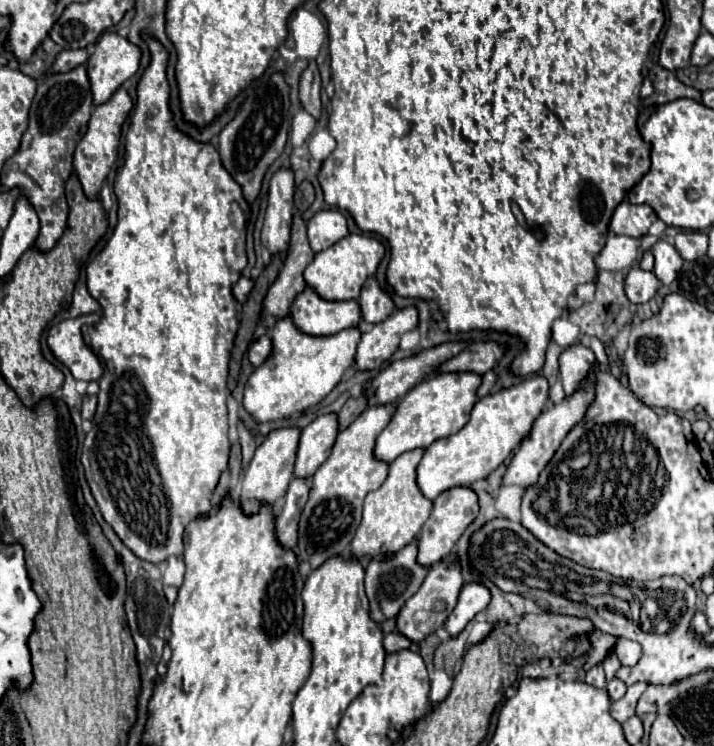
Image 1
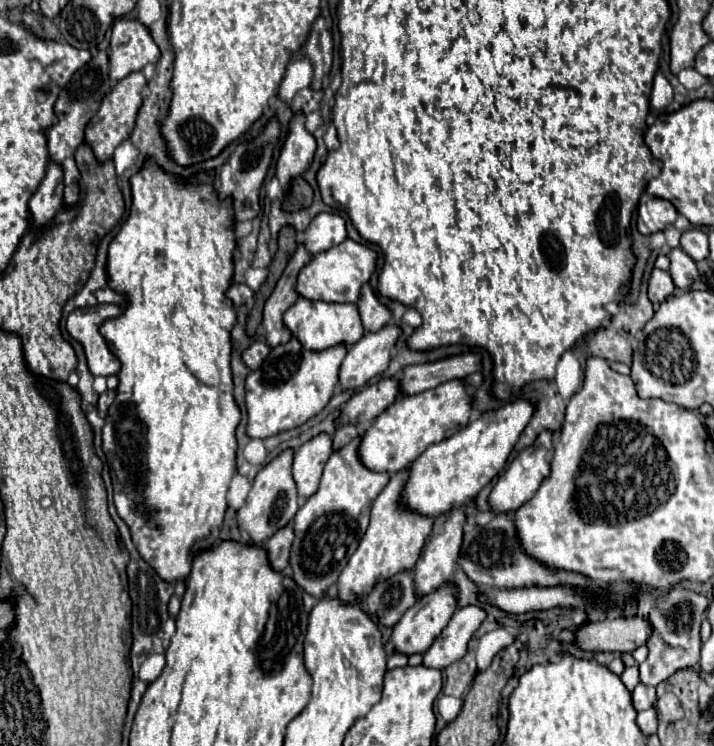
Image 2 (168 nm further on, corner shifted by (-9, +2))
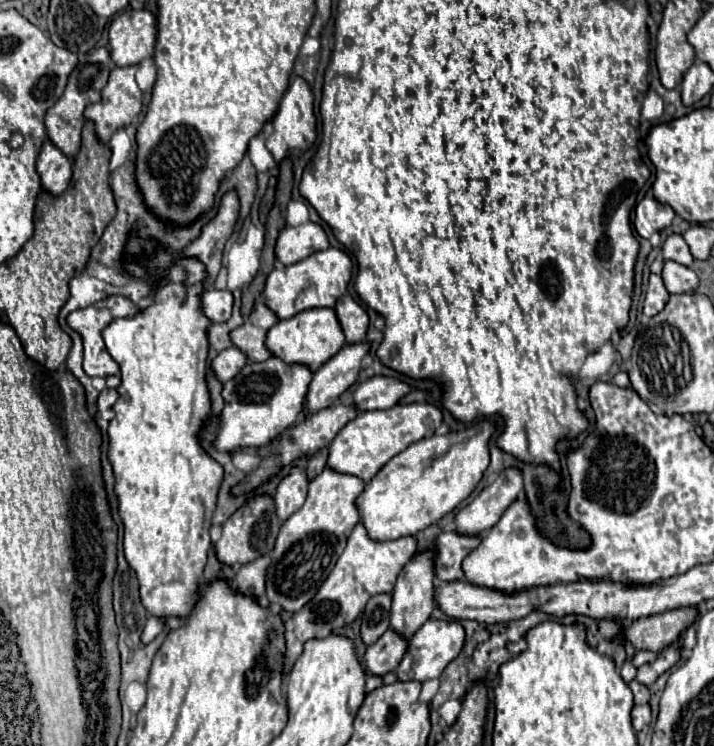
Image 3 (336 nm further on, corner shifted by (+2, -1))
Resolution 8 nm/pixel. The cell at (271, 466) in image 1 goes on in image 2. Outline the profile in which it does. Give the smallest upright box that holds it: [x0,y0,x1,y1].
[238,450,298,546]

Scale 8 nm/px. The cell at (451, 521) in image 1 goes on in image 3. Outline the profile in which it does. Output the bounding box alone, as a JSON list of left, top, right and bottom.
[391,547,437,639]

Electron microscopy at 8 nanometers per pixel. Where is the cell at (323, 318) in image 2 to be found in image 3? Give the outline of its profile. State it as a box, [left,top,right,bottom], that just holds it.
[265,309,345,371]

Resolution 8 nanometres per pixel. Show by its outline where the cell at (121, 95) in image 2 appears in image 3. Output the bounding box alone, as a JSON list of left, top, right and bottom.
[85,65,141,143]

